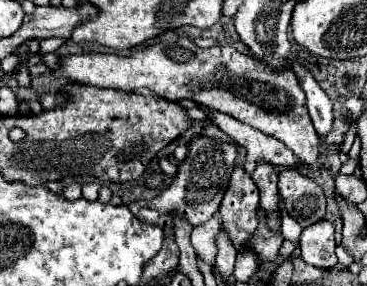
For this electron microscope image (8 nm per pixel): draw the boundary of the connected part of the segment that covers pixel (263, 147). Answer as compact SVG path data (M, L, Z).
M209 111L213 123L223 129L231 139L235 139L237 145L247 149L247 161L245 161L245 171L253 173L257 169L259 161L273 163L275 167L289 167L297 163L297 157L277 139L271 135L265 135L225 113L219 111Z

